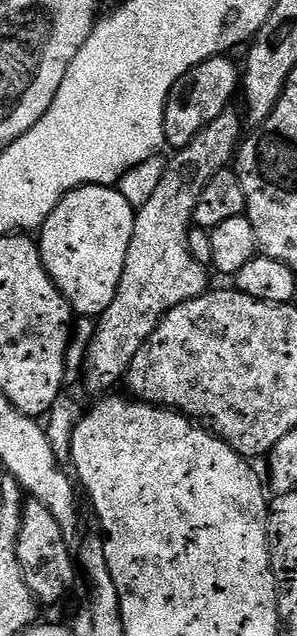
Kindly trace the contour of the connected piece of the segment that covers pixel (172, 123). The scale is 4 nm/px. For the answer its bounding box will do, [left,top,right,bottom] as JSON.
[163,57,241,148]

